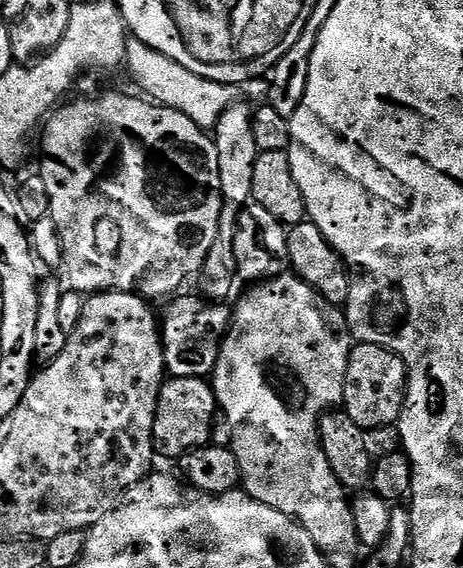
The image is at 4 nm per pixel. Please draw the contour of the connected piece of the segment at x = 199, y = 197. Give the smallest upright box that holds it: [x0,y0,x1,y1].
[40,93,222,299]

